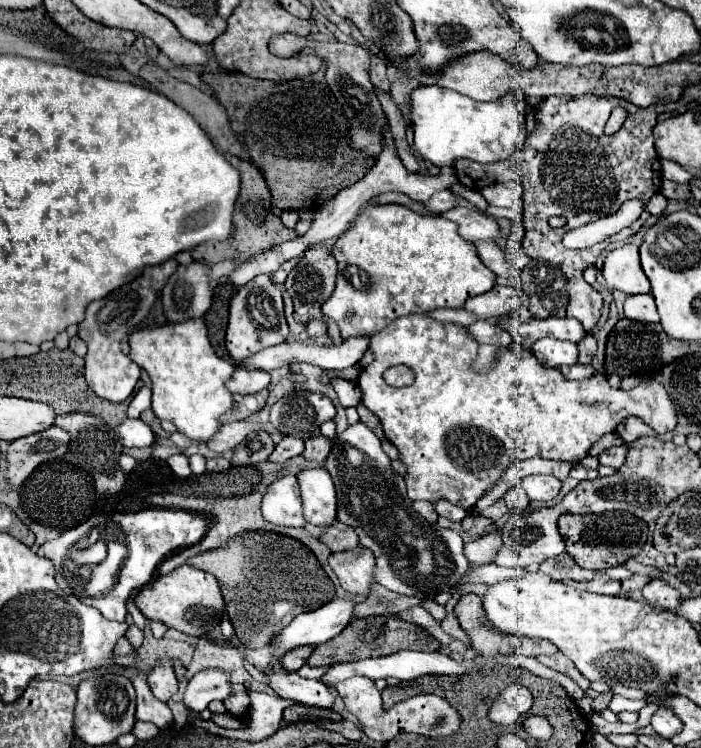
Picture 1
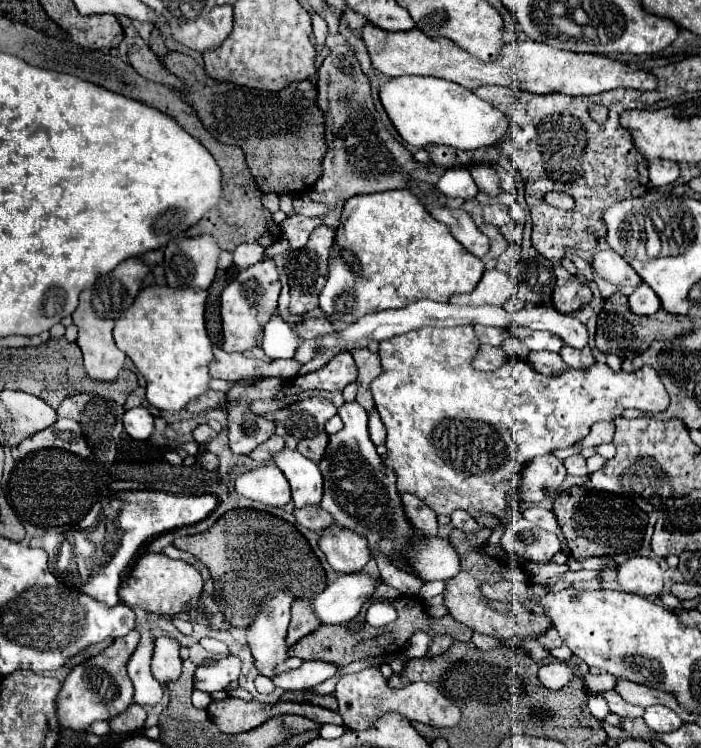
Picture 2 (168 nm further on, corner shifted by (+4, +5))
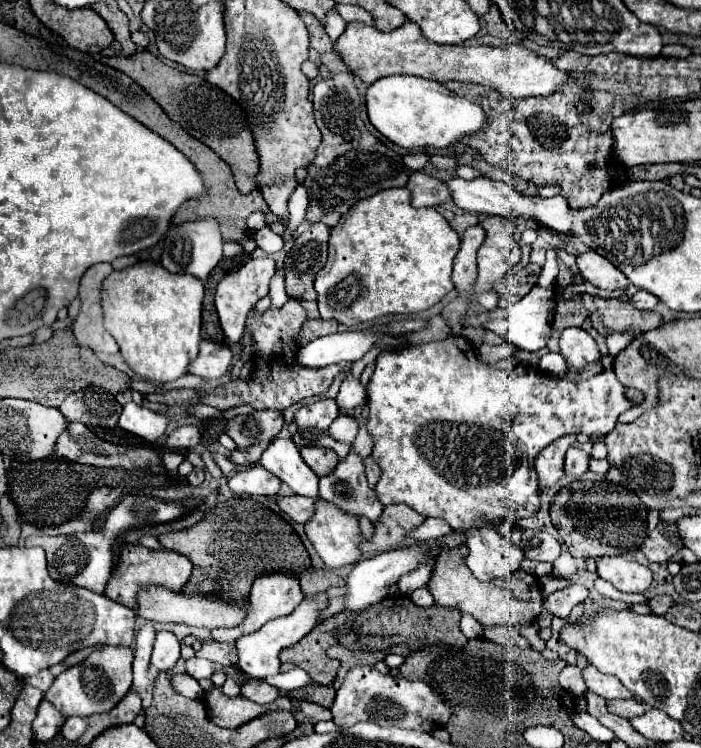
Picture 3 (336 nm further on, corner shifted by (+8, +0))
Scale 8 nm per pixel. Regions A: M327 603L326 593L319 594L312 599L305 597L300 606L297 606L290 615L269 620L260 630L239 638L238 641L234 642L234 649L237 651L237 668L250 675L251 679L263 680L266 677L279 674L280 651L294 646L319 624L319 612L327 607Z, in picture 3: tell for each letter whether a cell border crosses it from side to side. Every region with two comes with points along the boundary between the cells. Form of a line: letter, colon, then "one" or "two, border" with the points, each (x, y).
A: one

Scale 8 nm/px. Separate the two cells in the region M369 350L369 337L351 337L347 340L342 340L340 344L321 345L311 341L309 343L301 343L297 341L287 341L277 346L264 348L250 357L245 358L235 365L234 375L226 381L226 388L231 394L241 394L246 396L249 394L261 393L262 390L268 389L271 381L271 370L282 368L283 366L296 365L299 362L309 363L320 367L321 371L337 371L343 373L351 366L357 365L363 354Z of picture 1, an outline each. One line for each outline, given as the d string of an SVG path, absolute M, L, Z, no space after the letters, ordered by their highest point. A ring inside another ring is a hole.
M351 337L347 340L342 340L340 344L335 345L329 343L328 345L321 345L311 341L309 343L301 343L297 341L287 341L277 346L264 348L255 354L251 354L250 357L245 358L239 362L243 369L246 370L260 370L270 372L283 366L296 365L299 362L309 363L320 367L321 371L337 371L337 373L343 373L346 369L350 369L351 366L357 365L363 354L369 350L369 337Z
M236 364L234 375L226 381L226 388L231 394L249 394L261 393L262 390L270 386L271 375L269 372L260 370L246 370L242 365Z

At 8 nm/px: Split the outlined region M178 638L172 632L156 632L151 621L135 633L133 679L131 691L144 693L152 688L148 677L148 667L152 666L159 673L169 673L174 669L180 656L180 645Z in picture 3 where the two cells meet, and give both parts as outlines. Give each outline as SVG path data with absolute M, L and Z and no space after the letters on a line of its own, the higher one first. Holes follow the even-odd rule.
M146 621L146 624L135 633L135 641L132 644L134 659L131 691L133 692L141 694L152 688L151 681L148 679L148 667L156 634L151 621Z
M157 632L149 666L159 673L172 671L181 658L180 643L172 632Z

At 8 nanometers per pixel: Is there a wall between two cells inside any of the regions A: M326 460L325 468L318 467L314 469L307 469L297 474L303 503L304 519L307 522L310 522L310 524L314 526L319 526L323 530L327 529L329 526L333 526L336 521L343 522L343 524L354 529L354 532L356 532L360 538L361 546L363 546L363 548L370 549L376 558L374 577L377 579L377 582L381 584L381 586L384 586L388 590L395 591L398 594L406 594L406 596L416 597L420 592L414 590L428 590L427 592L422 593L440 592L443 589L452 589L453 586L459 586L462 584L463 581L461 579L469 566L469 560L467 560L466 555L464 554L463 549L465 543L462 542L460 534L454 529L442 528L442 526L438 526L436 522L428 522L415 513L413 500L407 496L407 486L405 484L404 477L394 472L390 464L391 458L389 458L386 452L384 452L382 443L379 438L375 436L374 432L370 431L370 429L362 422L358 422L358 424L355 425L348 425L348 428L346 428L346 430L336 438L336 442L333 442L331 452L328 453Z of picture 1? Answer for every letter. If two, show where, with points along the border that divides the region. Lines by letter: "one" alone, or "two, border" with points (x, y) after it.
A: two, border (324, 469), (332, 478), (336, 491), (337, 520)

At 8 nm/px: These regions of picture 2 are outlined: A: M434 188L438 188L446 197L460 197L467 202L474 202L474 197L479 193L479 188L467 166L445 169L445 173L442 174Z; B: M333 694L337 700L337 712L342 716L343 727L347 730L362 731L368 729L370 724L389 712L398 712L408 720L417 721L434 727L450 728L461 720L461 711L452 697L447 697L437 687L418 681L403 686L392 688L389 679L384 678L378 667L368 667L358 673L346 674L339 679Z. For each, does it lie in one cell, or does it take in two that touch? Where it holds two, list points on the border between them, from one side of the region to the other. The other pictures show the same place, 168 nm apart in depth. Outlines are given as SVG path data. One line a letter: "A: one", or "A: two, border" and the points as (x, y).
A: one
B: one

